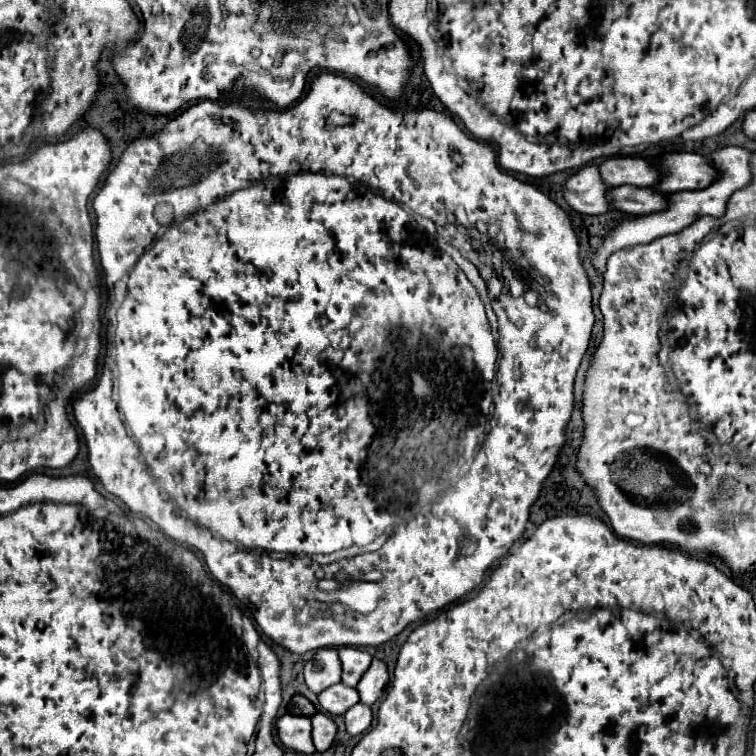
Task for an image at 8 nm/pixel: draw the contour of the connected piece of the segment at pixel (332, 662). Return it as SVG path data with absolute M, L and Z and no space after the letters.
M321 649L317 655L305 663L305 683L313 693L341 681L341 661L335 649Z

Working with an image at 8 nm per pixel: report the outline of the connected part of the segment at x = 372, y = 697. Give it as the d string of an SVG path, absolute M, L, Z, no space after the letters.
M373 659L369 671L365 671L365 675L361 677L361 681L357 685L357 691L361 695L361 703L373 705L377 699L381 699L385 695L387 685L389 685L387 665L379 659Z

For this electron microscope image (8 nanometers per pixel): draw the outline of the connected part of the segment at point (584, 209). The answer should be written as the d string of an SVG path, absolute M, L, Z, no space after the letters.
M587 165L563 187L565 201L579 213L585 215L601 215L613 209L609 203L609 191L611 187L601 179L597 165Z

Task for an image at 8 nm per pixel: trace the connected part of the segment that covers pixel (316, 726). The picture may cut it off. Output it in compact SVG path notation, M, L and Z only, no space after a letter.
M317 713L311 717L313 723L313 743L317 747L317 751L327 751L337 735L337 725L329 715Z

